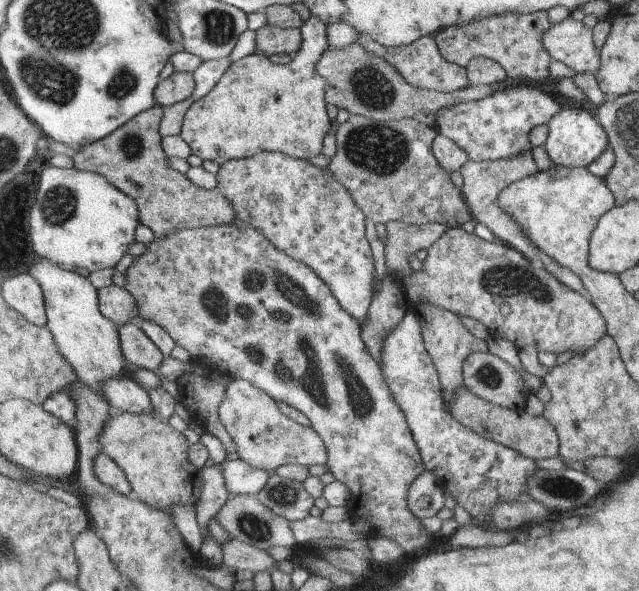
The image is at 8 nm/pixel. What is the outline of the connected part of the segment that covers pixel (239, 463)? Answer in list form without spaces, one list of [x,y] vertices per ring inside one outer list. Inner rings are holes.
[[[243,459],[223,461],[220,464],[224,470],[224,477],[228,491],[232,495],[258,495],[268,485],[269,472],[252,467]]]

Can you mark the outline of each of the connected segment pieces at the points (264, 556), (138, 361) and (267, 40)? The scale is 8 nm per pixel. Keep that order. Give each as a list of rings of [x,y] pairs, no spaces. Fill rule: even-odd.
[[[233,539],[224,545],[224,564],[234,569],[250,570],[254,574],[267,571],[270,574],[277,572],[277,560],[269,556],[268,551],[255,548],[251,543],[247,544]]]
[[[135,320],[119,328],[124,357],[131,367],[140,366],[155,373],[163,362],[163,352],[139,327],[139,320]]]
[[[265,25],[256,33],[256,52],[263,55],[288,54],[292,57],[301,47],[301,30],[298,28],[284,29],[275,25]]]

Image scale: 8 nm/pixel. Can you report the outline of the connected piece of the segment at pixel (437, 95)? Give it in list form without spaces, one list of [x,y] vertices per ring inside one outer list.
[[[358,42],[343,48],[329,46],[316,64],[316,71],[327,83],[326,101],[338,109],[344,108],[350,114],[359,114],[383,122],[411,117],[433,128],[438,125],[439,110],[455,103],[476,101],[495,92],[495,88],[490,85],[469,84],[467,88],[456,93],[442,93],[411,86],[390,62],[367,51]]]

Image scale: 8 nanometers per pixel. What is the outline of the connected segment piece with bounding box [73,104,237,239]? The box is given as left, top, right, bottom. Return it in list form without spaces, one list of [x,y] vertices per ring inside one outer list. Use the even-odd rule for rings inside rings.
[[[159,104],[139,113],[109,137],[80,147],[80,151],[73,156],[74,166],[82,171],[103,175],[109,182],[115,183],[119,190],[134,198],[138,202],[141,224],[151,228],[159,239],[173,231],[233,224],[237,211],[230,196],[225,195],[221,188],[205,190],[198,187],[184,174],[169,166],[160,129],[163,115],[164,107]]]

